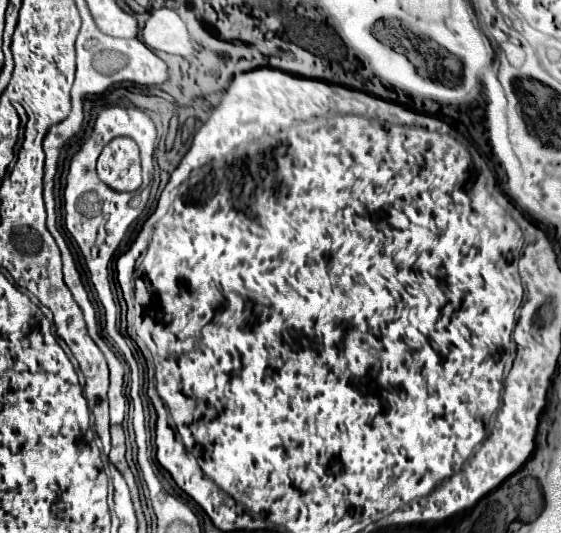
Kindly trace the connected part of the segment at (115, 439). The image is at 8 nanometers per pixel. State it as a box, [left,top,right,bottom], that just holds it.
[110,426,140,512]

